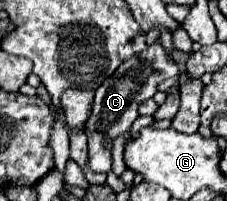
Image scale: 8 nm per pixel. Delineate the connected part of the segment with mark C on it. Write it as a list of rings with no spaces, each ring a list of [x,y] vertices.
[[[157,40],[155,44],[151,44],[145,52],[125,60],[119,68],[117,74],[113,74],[113,78],[109,78],[107,82],[103,82],[97,90],[95,90],[95,100],[93,100],[93,112],[91,118],[87,120],[83,132],[87,136],[87,144],[89,144],[89,160],[87,160],[87,168],[91,172],[109,172],[111,170],[111,148],[113,148],[113,140],[117,136],[123,136],[131,124],[135,122],[135,118],[139,118],[139,104],[143,100],[153,98],[153,94],[157,92],[157,86],[173,76],[179,76],[181,70],[177,66],[177,62],[167,54],[167,50],[161,46],[161,40]]]

